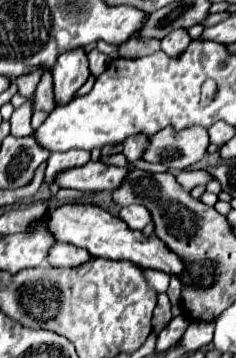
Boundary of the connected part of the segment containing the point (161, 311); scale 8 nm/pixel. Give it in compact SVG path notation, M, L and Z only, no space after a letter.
M159 294L159 302L155 306L155 312L153 312L153 332L161 332L169 322L171 322L171 304L169 304L169 298L167 294Z

